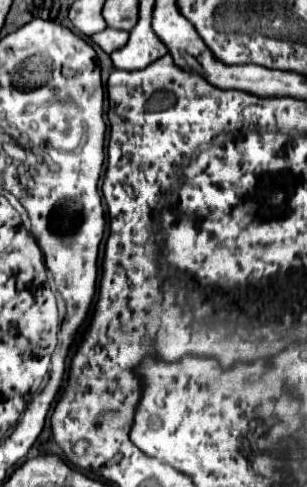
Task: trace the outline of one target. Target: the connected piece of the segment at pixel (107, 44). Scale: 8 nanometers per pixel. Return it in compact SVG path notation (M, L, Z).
M106 28L106 30L98 32L98 34L94 34L92 42L98 44L106 54L112 54L114 50L118 50L118 48L122 48L126 44L126 38L128 38L128 32Z

